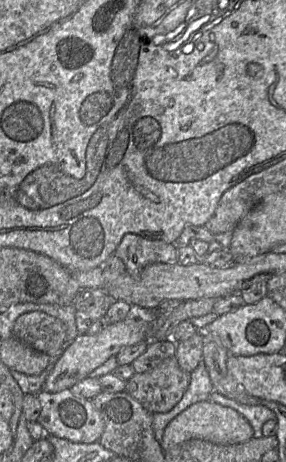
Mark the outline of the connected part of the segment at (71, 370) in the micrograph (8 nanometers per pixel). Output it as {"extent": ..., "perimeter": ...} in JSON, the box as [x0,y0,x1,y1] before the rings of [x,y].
{"extent":[42,317,150,392],"perimeter":[[[127,317],[123,321],[110,323],[106,328],[96,334],[79,334],[55,359],[51,370],[42,386],[47,392],[59,392],[70,389],[97,367],[102,365],[111,356],[117,355],[124,347],[149,340],[150,325],[135,317]]]}

